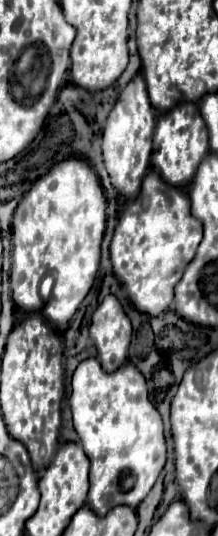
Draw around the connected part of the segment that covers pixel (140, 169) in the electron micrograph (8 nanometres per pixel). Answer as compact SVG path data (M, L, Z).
M141 74L127 84L113 110L107 116L107 124L103 130L103 162L111 176L113 186L127 198L135 198L141 188L141 180L149 170L149 156L151 156L151 136L155 128L155 108L151 108L147 86Z

